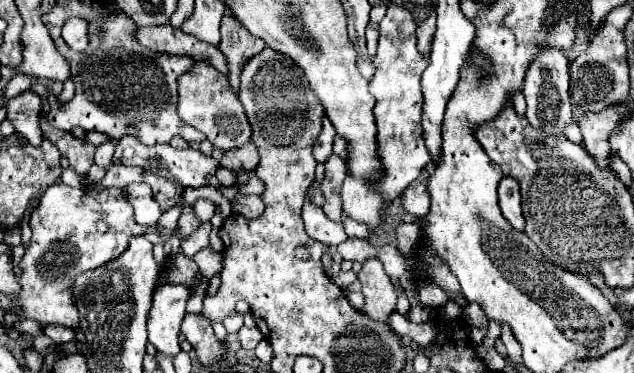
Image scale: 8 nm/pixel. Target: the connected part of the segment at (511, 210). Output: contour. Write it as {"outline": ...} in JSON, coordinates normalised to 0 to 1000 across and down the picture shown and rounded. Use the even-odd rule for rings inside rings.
{"outline":[[[795,472],[785,499],[785,525],[789,525],[789,558],[795,584],[808,601],[808,611],[826,622],[826,579],[820,558],[820,499],[814,499],[814,483]]]}

